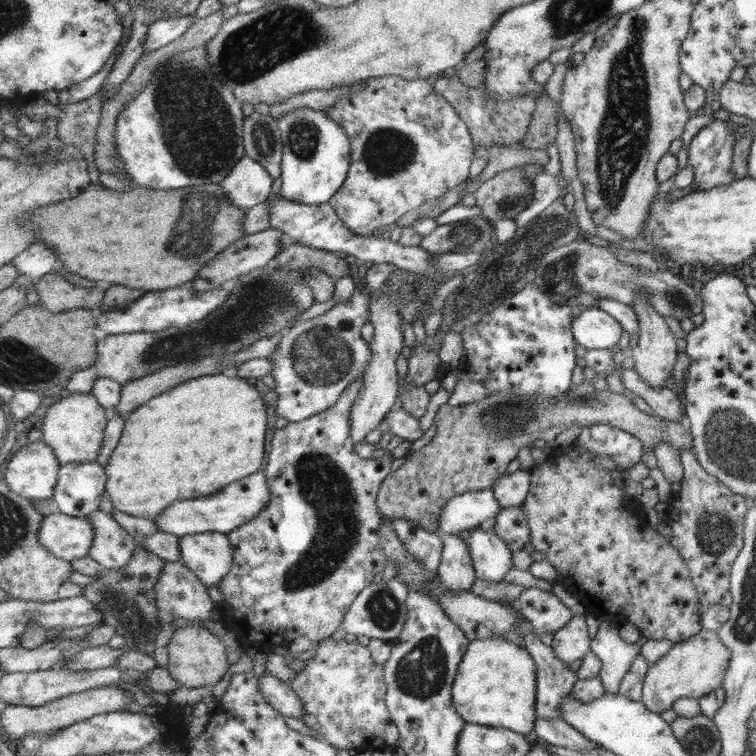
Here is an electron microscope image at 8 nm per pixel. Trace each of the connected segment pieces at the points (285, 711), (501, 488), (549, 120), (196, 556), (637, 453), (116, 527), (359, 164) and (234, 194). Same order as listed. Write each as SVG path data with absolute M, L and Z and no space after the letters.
M267 671L259 680L260 688L273 708L276 708L285 717L292 716L297 719L304 717L306 710L303 701L293 690L291 683L282 682L277 676L273 676Z
M519 468L512 474L502 475L491 490L501 509L521 506L529 493L529 470Z
M545 92L537 96L537 100L535 98L531 120L533 124L527 128L527 136L520 142L526 149L546 150L547 145L555 141L557 128L554 116L557 109L553 105L554 102Z
M204 532L181 537L181 559L207 586L218 586L231 570L235 551L227 533Z
M608 424L582 426L575 442L590 453L607 456L615 468L624 471L641 460L642 442Z
M97 510L86 517L93 525L95 542L89 556L102 564L106 569L118 569L133 560L138 542L135 538L103 510Z
M392 75L376 77L367 81L366 87L361 87L360 89L349 89L348 95L344 99L336 102L325 111L329 118L332 118L335 122L341 124L341 127L349 133L349 141L351 141L352 145L352 163L350 164L348 178L343 183L340 190L337 191L337 194L332 196L329 203L336 210L336 213L345 223L345 226L348 226L353 233L358 234L359 236L371 236L373 232L379 230L381 226L397 224L398 220L406 212L415 210L422 204L443 196L446 192L449 192L451 187L468 178L467 170L469 170L469 164L471 164L471 159L473 157L473 146L470 140L470 135L465 127L465 123L461 122L457 109L455 107L451 108L448 99L442 96L440 92L436 91L433 81L427 79L409 81L408 79Z
M246 154L220 185L232 204L250 209L268 200L273 190L273 177L263 165Z

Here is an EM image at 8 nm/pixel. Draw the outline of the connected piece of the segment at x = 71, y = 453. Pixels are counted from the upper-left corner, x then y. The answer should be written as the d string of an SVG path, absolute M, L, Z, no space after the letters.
M92 392L89 394L71 393L63 399L58 398L53 402L53 406L47 408L45 414L40 439L53 447L62 465L96 462L103 446L106 428L108 427L109 410L98 403L97 397Z

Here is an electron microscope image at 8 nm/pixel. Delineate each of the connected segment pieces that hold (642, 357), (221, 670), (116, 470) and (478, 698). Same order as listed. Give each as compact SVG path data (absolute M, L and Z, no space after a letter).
M637 295L630 306L638 322L637 342L629 352L629 356L634 362L633 368L651 388L661 389L664 387L664 380L668 377L670 368L673 368L678 353L676 348L679 343L667 328L663 317L649 306L649 303L641 295Z
M186 624L175 628L167 648L168 671L175 680L189 688L198 690L201 686L214 686L219 680L223 680L223 676L229 670L226 646L222 640L219 640L219 636L211 634L203 626Z
M223 373L203 375L182 382L174 386L170 391L161 393L127 416L120 443L105 466L108 478L107 493L115 509L127 515L154 521L165 512L165 508L169 508L181 500L207 497L207 494L215 495L229 487L229 484L237 483L239 480L263 470L261 464L263 464L263 458L265 458L265 442L267 442L267 407L265 408L265 404L263 404L261 392L239 376L230 377Z
M501 637L468 639L467 650L457 665L457 675L452 683L452 704L464 722L508 728L531 738L534 718L536 717L534 715L535 679L533 659L522 646L505 641Z

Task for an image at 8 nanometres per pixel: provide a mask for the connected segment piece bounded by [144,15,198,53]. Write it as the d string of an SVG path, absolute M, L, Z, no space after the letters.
M191 15L169 16L168 20L158 18L151 28L149 28L149 36L145 40L144 52L153 52L159 50L169 43L179 40L193 24L197 24L197 17Z

